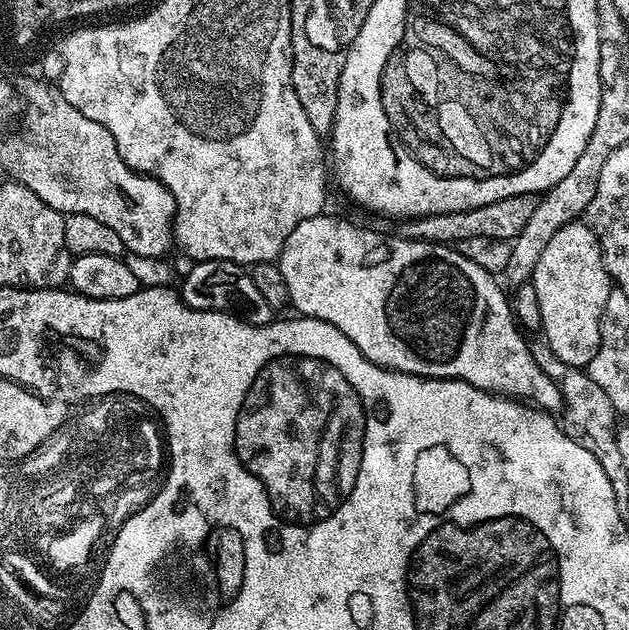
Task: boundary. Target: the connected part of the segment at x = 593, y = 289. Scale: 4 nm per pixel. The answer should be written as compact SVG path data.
M581 220L568 223L552 235L548 247L544 247L540 255L540 263L536 263L532 284L536 287L536 296L540 298L540 315L542 316L542 332L546 346L553 351L556 359L575 367L589 366L591 359L596 355L600 343L600 323L604 303L608 303L608 295L612 288L610 272L602 262L602 248L598 236L590 226Z

